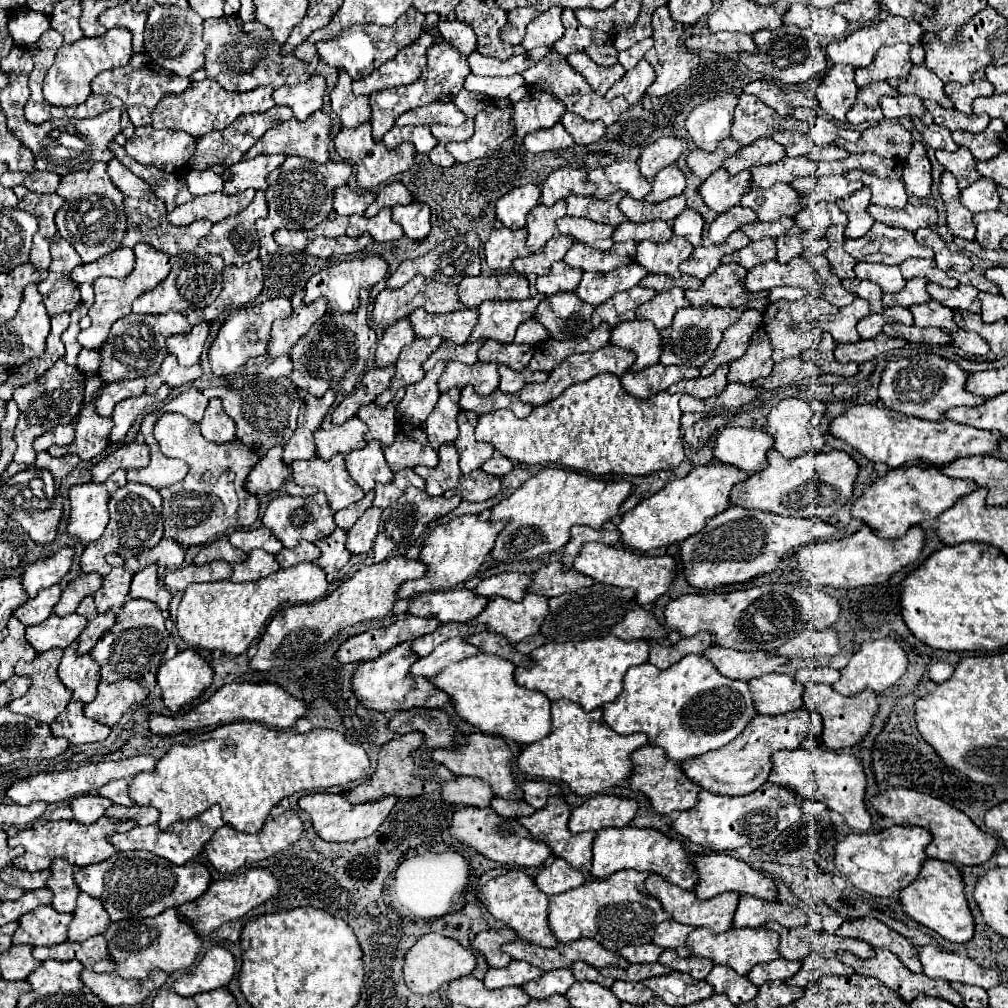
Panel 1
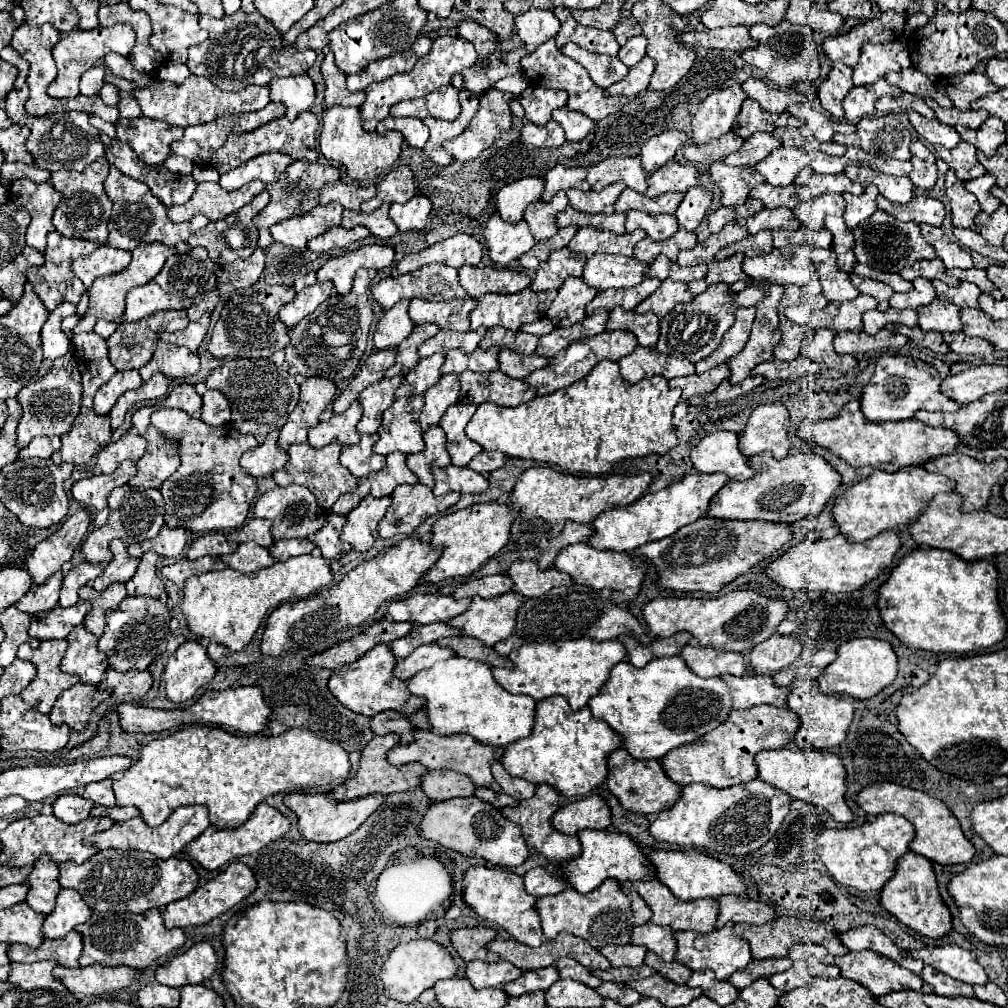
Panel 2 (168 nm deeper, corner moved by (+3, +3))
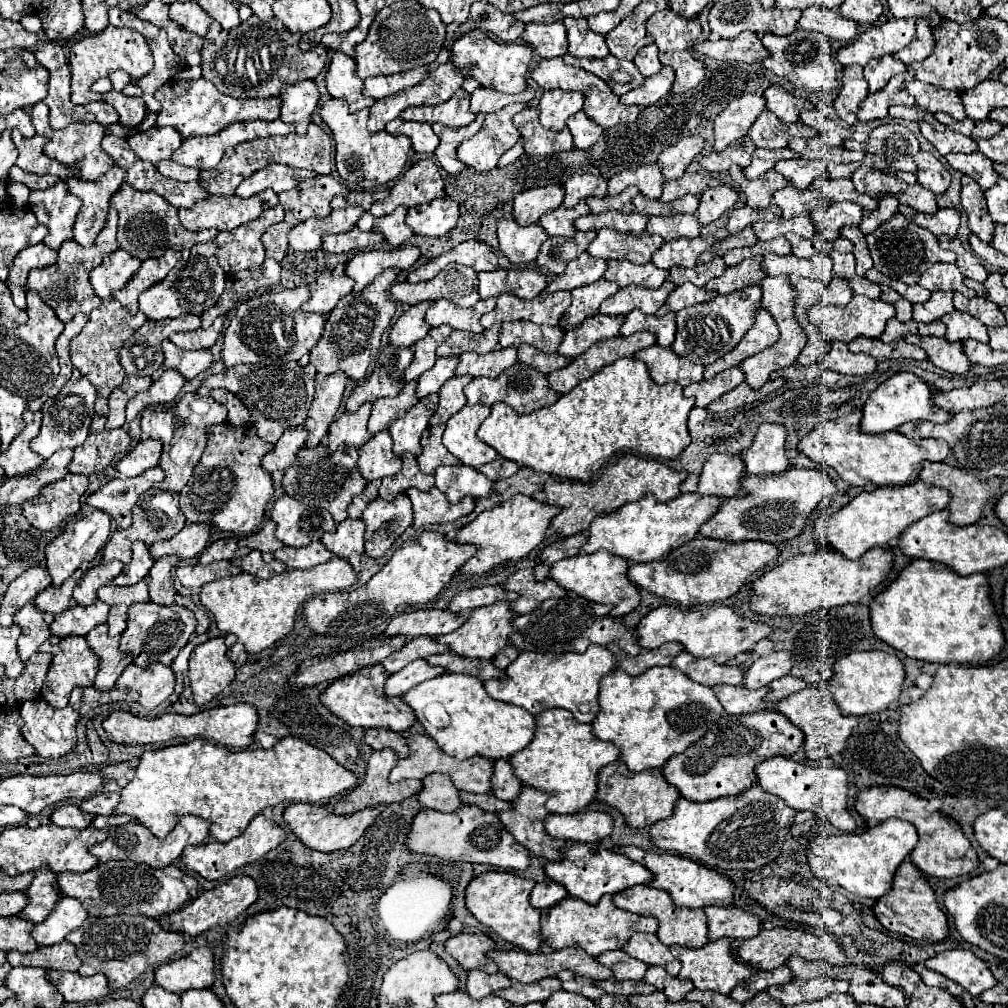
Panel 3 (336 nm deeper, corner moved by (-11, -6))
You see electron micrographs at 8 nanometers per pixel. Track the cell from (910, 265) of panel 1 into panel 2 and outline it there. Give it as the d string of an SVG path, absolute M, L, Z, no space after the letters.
M940 258L920 260L920 262L916 262L914 266L904 268L904 270L900 272L900 276L902 276L904 280L910 280L910 282L916 280L916 278L928 278L928 280L942 280L942 282L946 282L948 286L956 286L956 284L958 284L956 278L952 278L952 276L946 274L946 268L944 268L944 264L942 264Z

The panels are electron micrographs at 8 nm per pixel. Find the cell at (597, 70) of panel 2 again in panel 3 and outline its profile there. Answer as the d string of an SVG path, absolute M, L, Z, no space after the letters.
M568 53L562 59L566 65L580 67L580 69L590 71L596 77L600 77L612 89L612 93L618 97L644 83L642 73L628 59L618 59L612 55L608 55L604 59L578 59L578 57L572 57Z

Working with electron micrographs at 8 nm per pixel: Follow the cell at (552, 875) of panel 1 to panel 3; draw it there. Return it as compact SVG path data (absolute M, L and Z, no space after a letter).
M554 881L536 883L530 893L530 905L536 909L546 909L546 907L552 907L558 901L562 901L566 895L568 895L566 889Z

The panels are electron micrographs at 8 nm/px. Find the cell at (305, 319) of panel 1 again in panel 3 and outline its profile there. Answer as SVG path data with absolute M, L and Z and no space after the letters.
M324 271L316 277L312 297L310 297L310 301L306 301L302 305L302 309L306 313L328 315L336 307L338 299L352 291L352 285L354 285L354 281L350 281L350 277L346 277L344 273L334 275L332 271Z

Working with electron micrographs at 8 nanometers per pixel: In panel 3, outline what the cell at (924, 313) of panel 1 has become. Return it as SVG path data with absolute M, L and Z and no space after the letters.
M954 311L950 315L942 317L942 323L946 325L946 335L944 339L948 341L966 341L966 339L978 339L980 343L988 343L988 333L986 325L978 319L974 319L968 313Z

